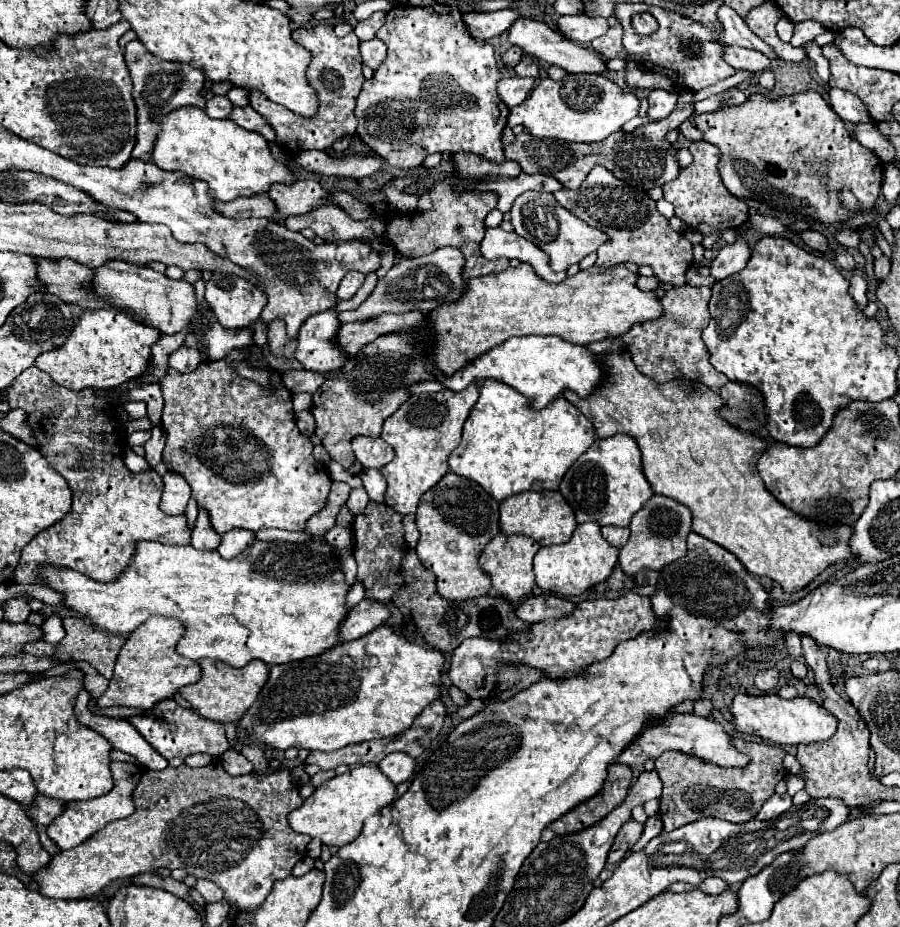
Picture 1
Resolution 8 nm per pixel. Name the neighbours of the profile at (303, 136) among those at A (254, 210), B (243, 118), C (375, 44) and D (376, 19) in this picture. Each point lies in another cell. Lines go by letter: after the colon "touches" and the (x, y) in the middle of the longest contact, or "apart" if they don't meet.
A: apart
B: touches (267, 119)
C: touches (360, 53)
D: touches (357, 36)

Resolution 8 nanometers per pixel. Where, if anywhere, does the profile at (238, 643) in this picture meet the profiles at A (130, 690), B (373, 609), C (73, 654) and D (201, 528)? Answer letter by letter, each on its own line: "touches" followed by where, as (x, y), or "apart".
A: touches (178, 641)
B: touches (341, 624)
C: touches (101, 628)
D: touches (201, 549)

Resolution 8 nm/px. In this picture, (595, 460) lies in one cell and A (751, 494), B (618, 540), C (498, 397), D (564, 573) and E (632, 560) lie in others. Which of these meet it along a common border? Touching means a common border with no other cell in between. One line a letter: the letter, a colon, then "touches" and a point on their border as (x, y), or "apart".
A: touches (640, 452)
B: touches (615, 525)
C: touches (574, 462)
D: touches (590, 521)
E: touches (639, 508)

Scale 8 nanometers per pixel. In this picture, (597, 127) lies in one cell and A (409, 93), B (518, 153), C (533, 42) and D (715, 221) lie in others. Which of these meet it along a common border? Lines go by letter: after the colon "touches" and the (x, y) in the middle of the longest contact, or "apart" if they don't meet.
A: touches (507, 117)
B: touches (571, 141)
C: touches (587, 72)
D: apart

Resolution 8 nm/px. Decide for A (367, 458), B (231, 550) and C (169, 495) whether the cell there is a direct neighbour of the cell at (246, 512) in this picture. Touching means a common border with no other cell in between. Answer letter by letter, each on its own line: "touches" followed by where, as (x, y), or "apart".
A: apart
B: touches (237, 528)
C: touches (184, 479)

